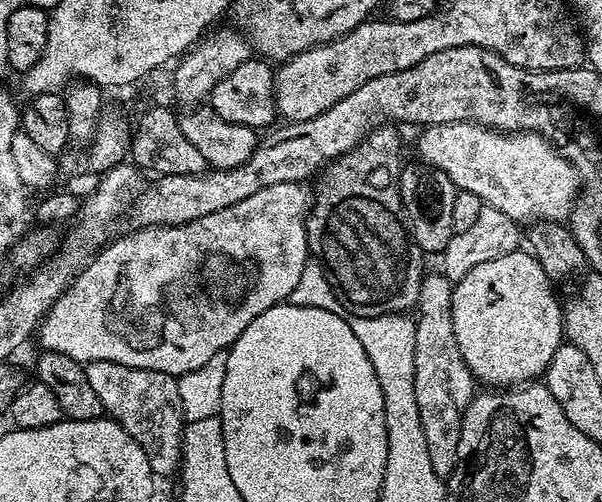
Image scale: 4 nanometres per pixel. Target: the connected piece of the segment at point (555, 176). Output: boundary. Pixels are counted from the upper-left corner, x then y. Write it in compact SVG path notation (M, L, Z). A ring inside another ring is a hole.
M445 122L439 126L427 126L421 131L422 134L418 138L418 154L423 163L432 168L436 168L440 172L444 172L444 176L448 176L448 180L452 180L452 184L464 192L472 192L476 196L480 196L480 200L485 205L492 208L500 208L500 212L504 212L514 222L519 224L529 224L536 221L552 221L565 223L569 219L570 211L574 209L580 198L580 179L577 170L563 156L558 153L555 146L550 143L541 134L533 132L499 132L490 129L489 126L479 126L476 122Z

